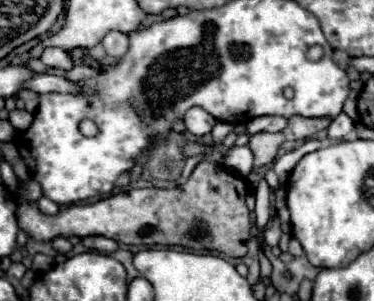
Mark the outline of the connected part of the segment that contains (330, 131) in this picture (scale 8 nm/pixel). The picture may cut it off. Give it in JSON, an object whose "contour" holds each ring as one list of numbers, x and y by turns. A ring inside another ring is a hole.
{"contour":[[341,113,337,115,337,119,331,121,331,125,327,127,327,137,329,139,345,139,351,135,351,131,355,129,355,121,347,115,347,113]]}

